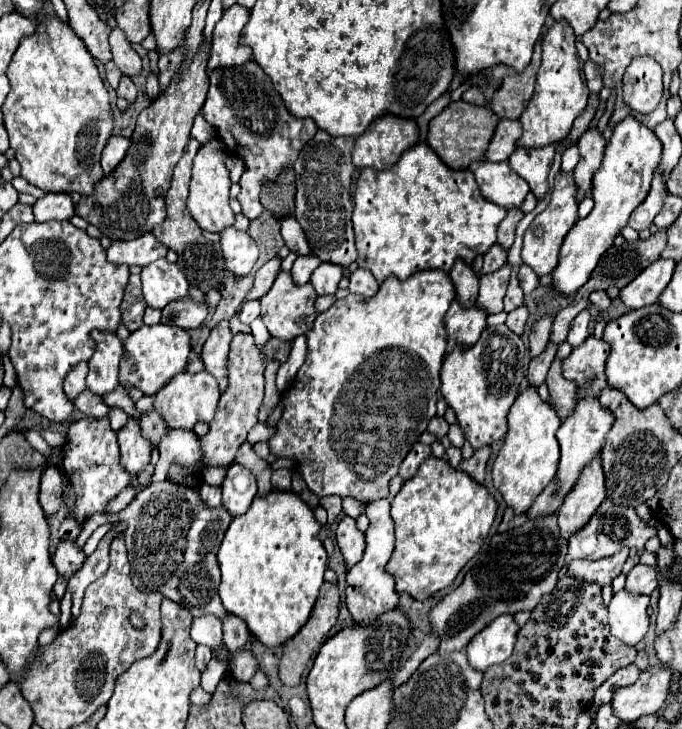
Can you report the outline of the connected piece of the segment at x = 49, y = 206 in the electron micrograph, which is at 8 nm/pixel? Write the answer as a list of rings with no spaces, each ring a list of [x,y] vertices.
[[[63,192],[45,194],[33,204],[35,222],[49,222],[49,220],[71,220],[75,214],[75,206],[71,198]]]

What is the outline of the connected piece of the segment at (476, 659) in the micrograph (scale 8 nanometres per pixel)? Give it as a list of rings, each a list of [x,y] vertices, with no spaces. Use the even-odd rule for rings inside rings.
[[[511,614],[495,618],[491,626],[485,626],[467,644],[467,656],[471,666],[475,670],[485,672],[489,666],[507,660],[517,642],[517,632],[519,632],[519,624]]]

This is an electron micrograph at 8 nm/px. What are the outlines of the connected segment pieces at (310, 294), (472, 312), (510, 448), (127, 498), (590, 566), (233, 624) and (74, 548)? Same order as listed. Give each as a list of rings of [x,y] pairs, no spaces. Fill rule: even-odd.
[[[279,272],[271,290],[259,300],[261,302],[261,320],[263,324],[267,326],[269,334],[273,338],[279,338],[279,340],[285,340],[285,342],[291,342],[295,340],[297,336],[301,334],[307,334],[313,326],[313,320],[317,318],[317,310],[315,310],[315,290],[311,284],[305,284],[305,286],[297,286],[293,280],[291,280],[291,274],[289,272]]]
[[[457,300],[451,304],[451,308],[445,314],[445,328],[447,328],[447,346],[461,346],[461,348],[471,348],[481,332],[485,330],[485,318],[487,314],[473,306],[465,310]]]
[[[527,386],[511,406],[509,430],[493,464],[493,484],[503,494],[503,500],[515,510],[515,514],[527,512],[533,500],[557,474],[559,444],[555,432],[559,426],[559,416],[539,398],[535,386]]]
[[[127,486],[125,490],[121,490],[121,492],[107,504],[105,514],[117,514],[117,512],[121,512],[123,508],[127,508],[127,506],[135,500],[135,494],[139,494],[139,490],[131,490],[131,488]]]
[[[619,550],[613,556],[601,558],[601,560],[575,560],[569,566],[569,574],[579,578],[579,580],[589,580],[589,582],[599,582],[601,586],[605,586],[607,582],[611,582],[615,576],[621,574],[623,564],[629,556],[629,550]]]
[[[229,614],[227,618],[221,618],[221,622],[223,622],[223,644],[225,644],[225,648],[229,652],[235,652],[237,648],[247,648],[247,642],[251,638],[247,624],[233,614]]]
[[[59,540],[55,554],[51,556],[53,566],[57,568],[57,574],[63,580],[69,580],[75,572],[79,572],[85,564],[85,552],[81,546],[75,544],[75,540]]]

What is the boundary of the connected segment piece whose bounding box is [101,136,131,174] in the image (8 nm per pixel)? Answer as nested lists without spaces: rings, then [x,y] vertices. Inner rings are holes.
[[[113,136],[109,138],[107,146],[103,148],[103,160],[101,160],[101,168],[105,174],[109,174],[125,156],[127,148],[129,148],[129,140],[123,138],[123,136]]]

